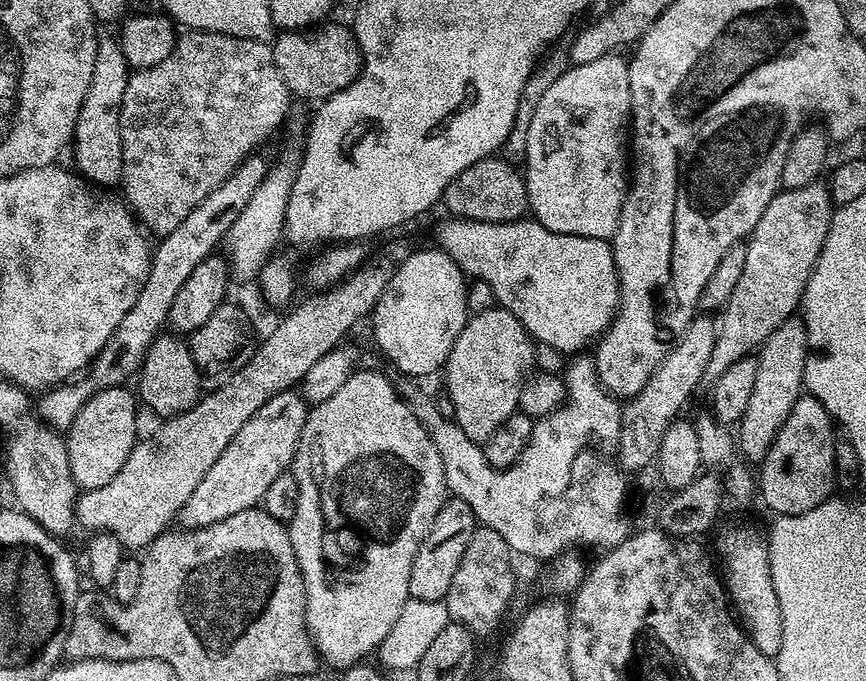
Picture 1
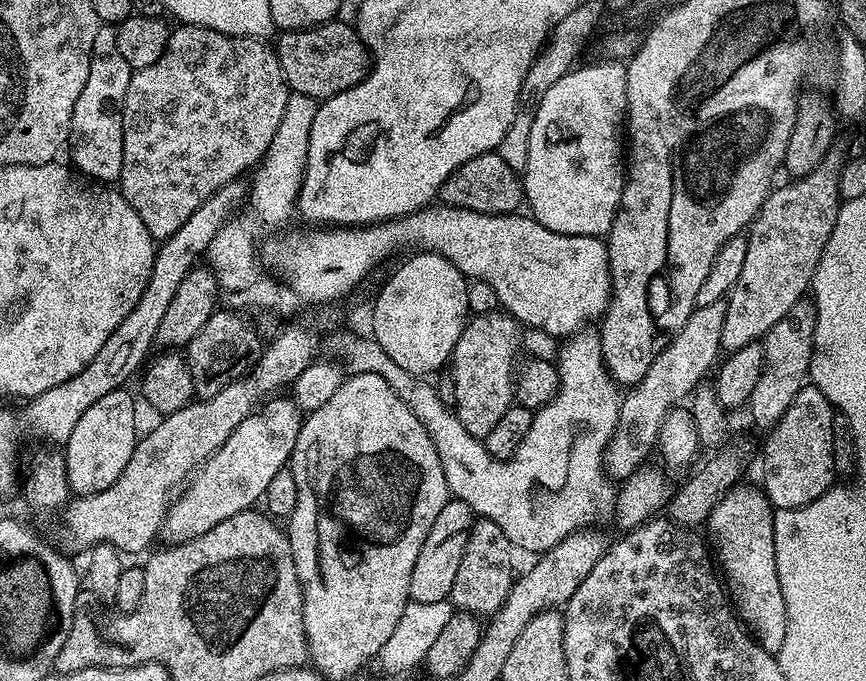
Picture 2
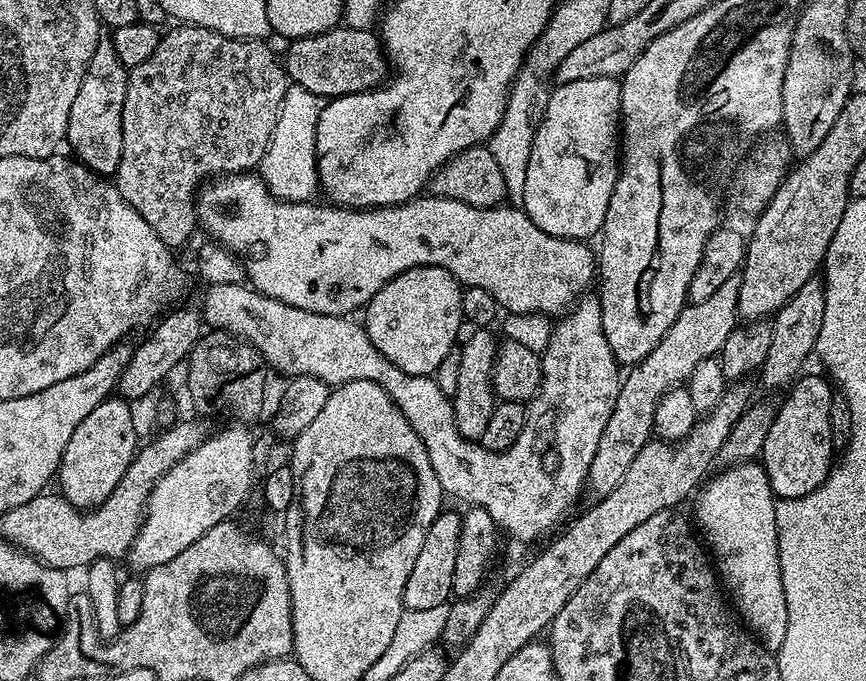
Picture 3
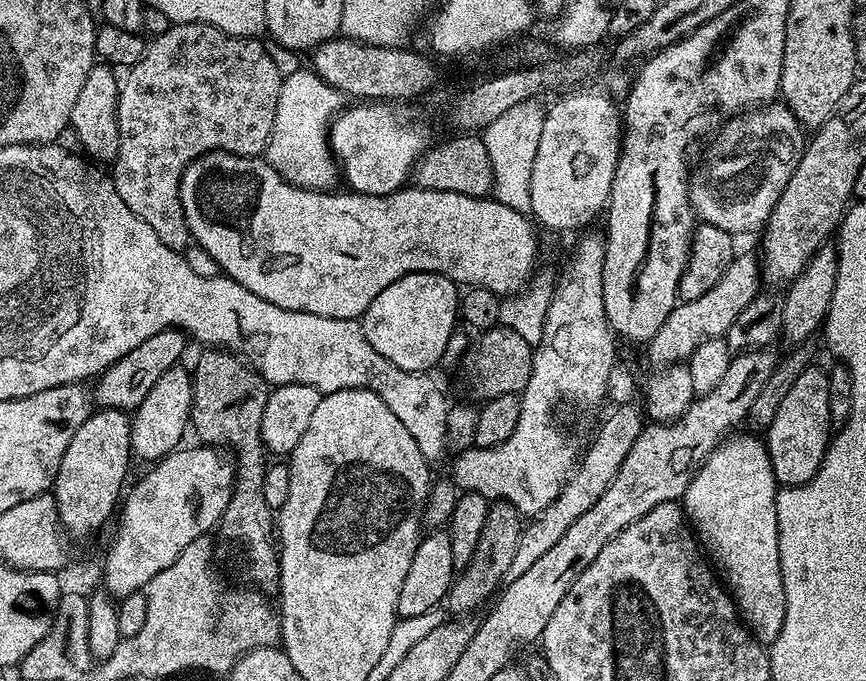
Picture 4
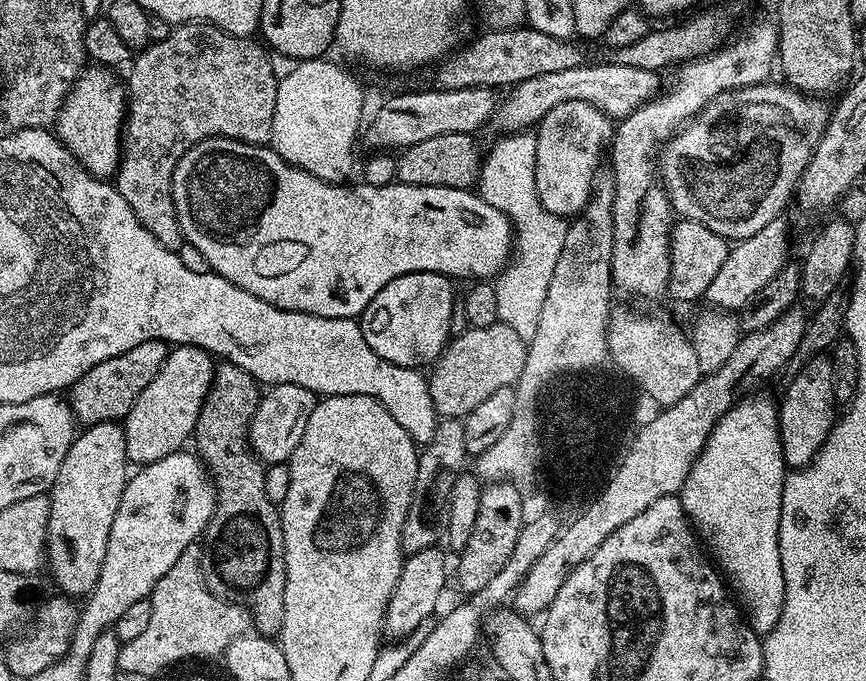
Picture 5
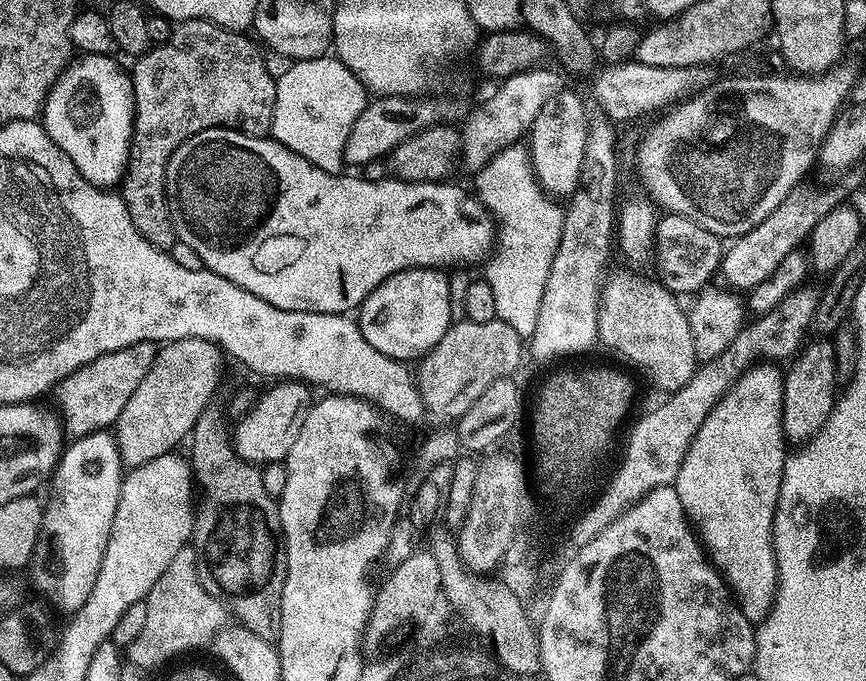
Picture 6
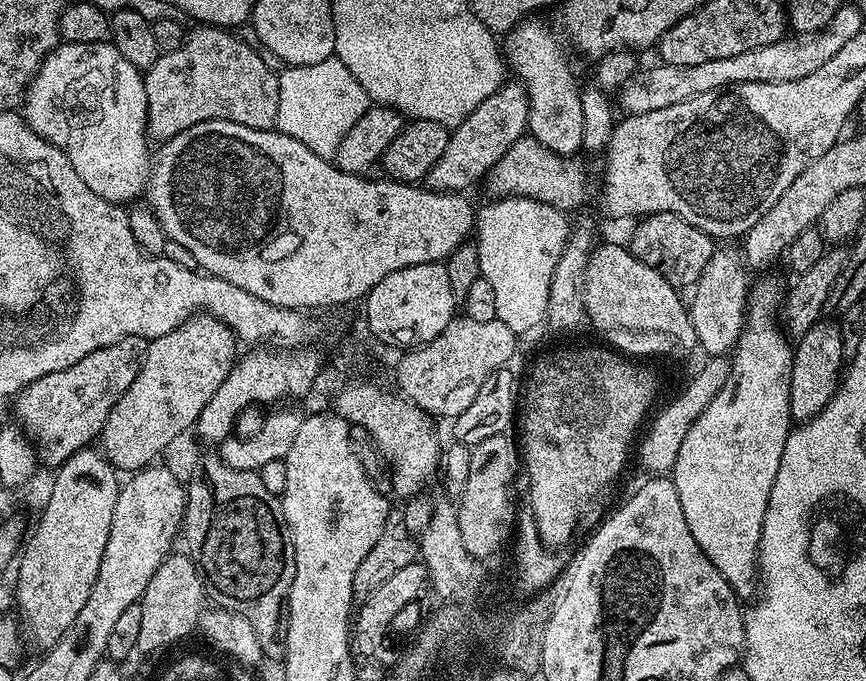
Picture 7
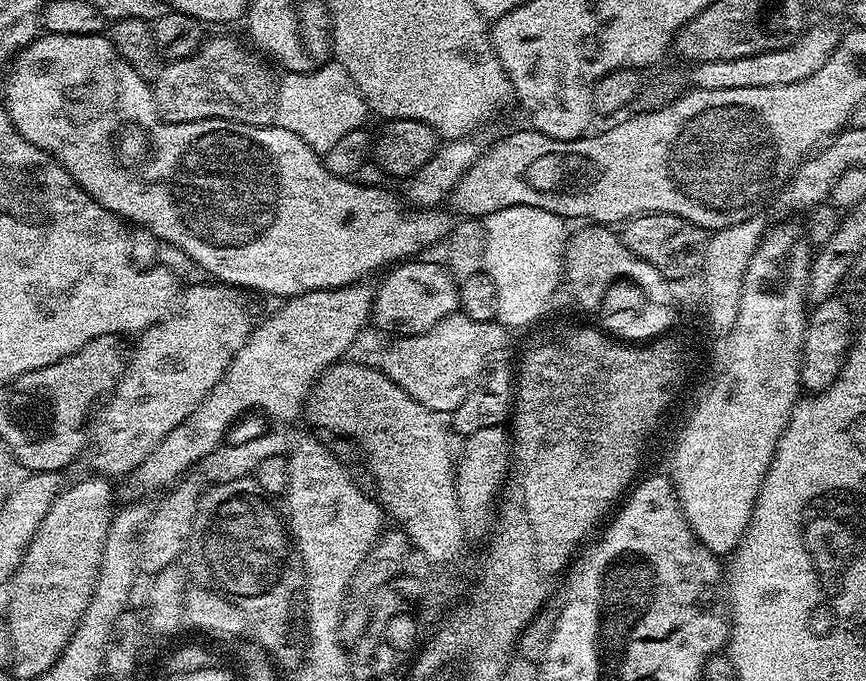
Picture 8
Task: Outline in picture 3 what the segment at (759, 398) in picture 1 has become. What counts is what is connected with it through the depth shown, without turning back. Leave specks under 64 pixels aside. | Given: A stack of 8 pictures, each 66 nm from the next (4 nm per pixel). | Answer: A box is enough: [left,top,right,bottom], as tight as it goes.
[758,278,826,389]

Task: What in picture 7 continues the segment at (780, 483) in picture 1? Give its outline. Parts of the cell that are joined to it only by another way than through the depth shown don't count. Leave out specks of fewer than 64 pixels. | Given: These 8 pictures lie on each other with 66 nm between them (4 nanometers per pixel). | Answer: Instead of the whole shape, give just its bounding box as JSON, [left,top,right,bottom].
[790,318,845,421]

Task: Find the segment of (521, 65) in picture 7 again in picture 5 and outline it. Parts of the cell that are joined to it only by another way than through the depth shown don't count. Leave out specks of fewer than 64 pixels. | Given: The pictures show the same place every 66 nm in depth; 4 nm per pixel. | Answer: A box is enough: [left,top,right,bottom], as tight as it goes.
[535,100,602,218]

